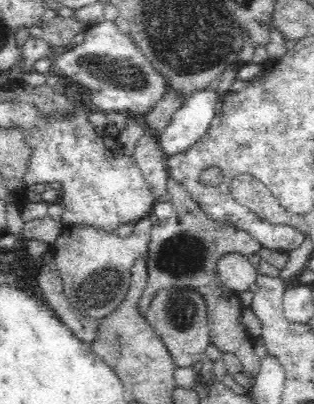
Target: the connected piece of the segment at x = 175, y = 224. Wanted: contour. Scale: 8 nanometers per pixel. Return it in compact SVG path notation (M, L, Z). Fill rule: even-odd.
M169 182L169 196L173 196L173 214L169 220L163 220L151 228L151 240L149 240L149 254L147 254L147 268L149 268L149 280L145 286L143 300L139 302L139 310L145 316L147 308L151 306L153 298L157 298L159 292L165 288L173 290L189 290L197 292L205 302L209 302L209 334L211 334L211 344L217 346L221 354L233 354L243 362L245 376L257 378L261 360L259 354L255 354L255 336L247 332L243 322L237 322L241 318L241 312L245 312L245 306L237 302L237 292L233 292L225 282L219 278L219 260L227 254L243 254L251 256L261 250L261 246L247 234L239 232L227 222L215 222L209 218L193 194L181 186L179 182Z

